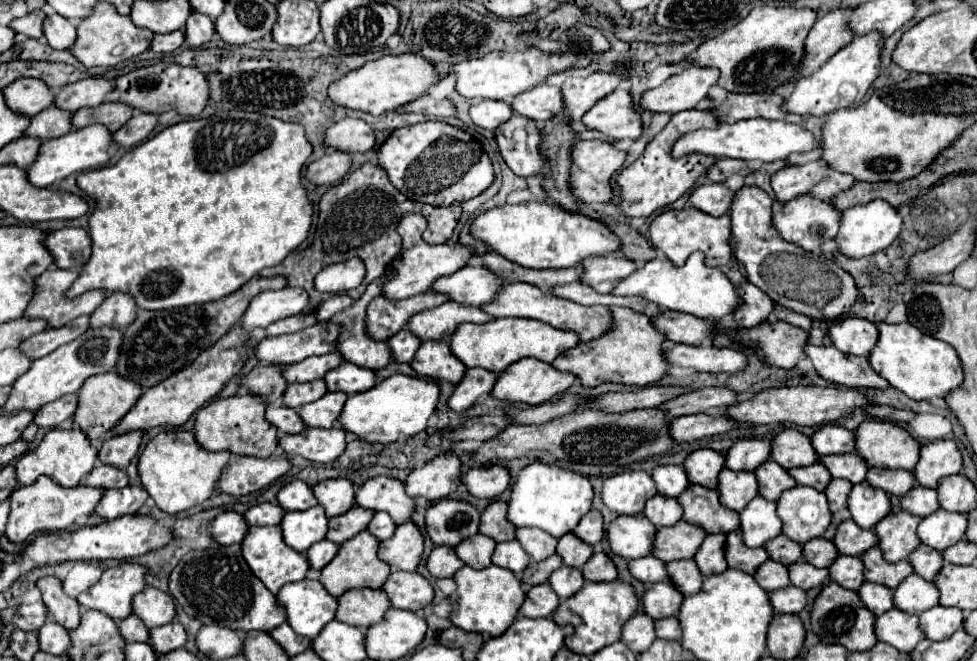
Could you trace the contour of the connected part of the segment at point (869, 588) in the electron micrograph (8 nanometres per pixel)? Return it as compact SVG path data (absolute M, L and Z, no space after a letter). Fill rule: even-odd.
M865 582L859 590L859 596L861 600L867 604L867 608L875 614L875 616L881 616L883 612L895 608L895 602L893 602L893 590L883 586L883 584L875 584L875 582Z

